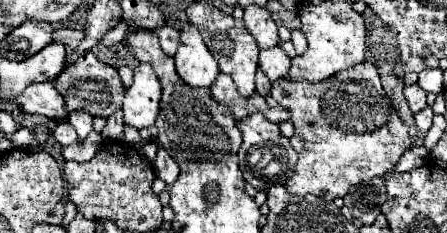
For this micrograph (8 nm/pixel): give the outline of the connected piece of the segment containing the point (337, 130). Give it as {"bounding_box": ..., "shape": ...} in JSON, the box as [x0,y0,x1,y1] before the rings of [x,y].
{"bounding_box":[271,61,411,201],"shape":[[[369,61],[319,83],[279,79],[271,85],[271,95],[291,111],[295,125],[291,145],[299,161],[285,183],[287,191],[295,195],[311,193],[325,201],[345,197],[351,185],[389,175],[399,157],[411,147],[407,127],[393,111],[381,87],[377,67]]]}

